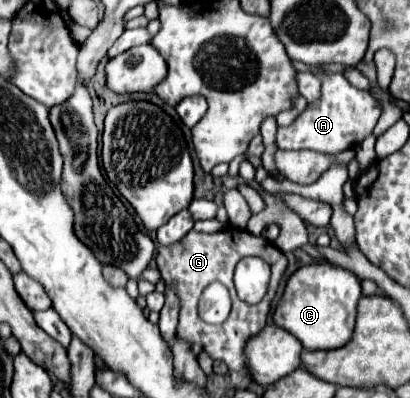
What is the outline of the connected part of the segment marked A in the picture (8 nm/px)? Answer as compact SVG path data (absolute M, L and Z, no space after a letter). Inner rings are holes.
M339 72L323 78L321 102L307 106L291 126L277 130L277 144L281 150L314 150L323 154L339 154L349 148L357 148L375 128L381 106L367 92L351 86L347 78Z

